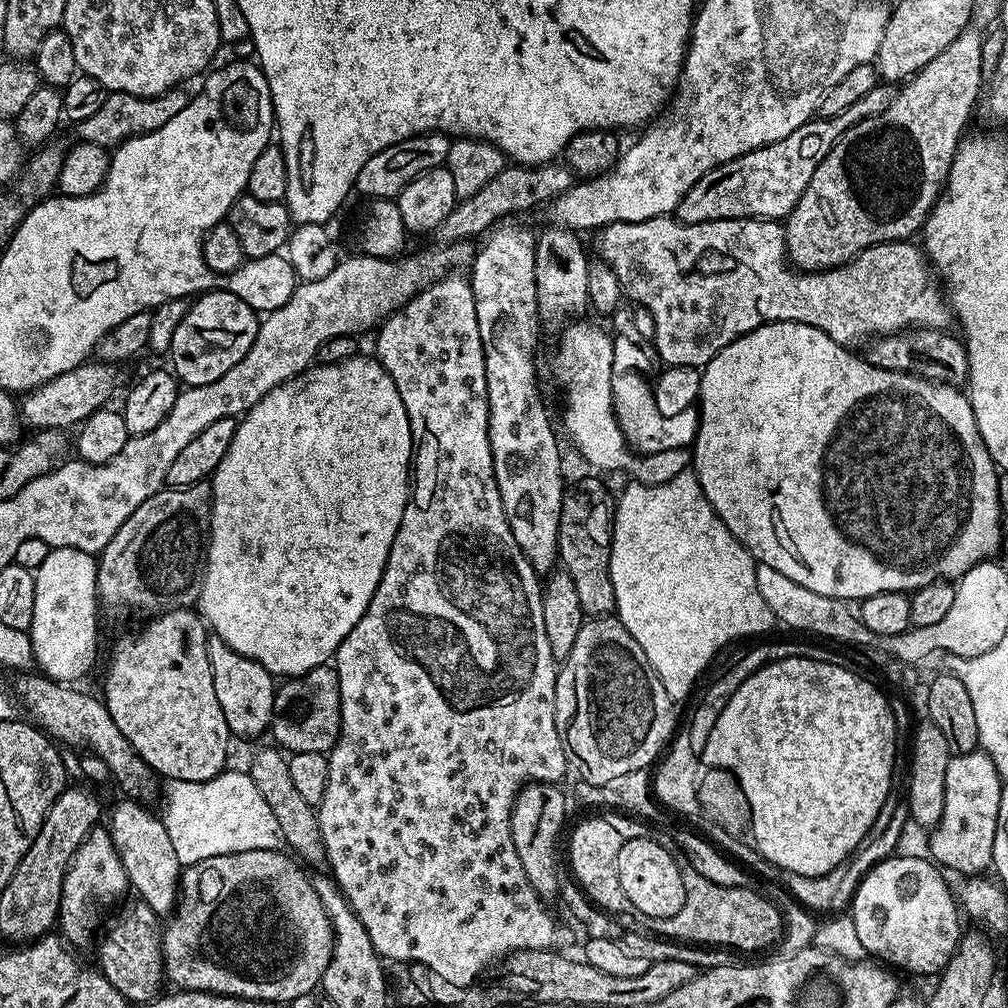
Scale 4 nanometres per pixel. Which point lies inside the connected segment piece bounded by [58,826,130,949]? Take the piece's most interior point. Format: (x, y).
(95, 874)

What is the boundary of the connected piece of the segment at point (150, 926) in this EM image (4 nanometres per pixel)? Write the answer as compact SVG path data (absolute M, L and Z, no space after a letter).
M136 902L129 916L124 916L104 936L100 944L99 971L122 994L125 1000L133 1005L147 1005L149 1000L161 995L165 987L164 955L160 949L161 929L156 928L157 913L150 910L150 906L143 902Z

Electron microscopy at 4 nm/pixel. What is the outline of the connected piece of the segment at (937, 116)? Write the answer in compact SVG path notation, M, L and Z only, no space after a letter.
M975 26L964 28L962 34L958 34L958 38L954 42L950 42L950 46L946 46L946 50L942 50L942 54L938 54L921 72L917 72L897 91L896 100L890 102L890 106L882 114L874 114L870 118L850 126L850 130L846 130L840 136L840 141L832 147L830 154L826 154L826 158L822 158L818 170L814 170L814 178L810 178L810 186L806 186L798 206L794 206L794 210L783 221L784 245L788 248L789 261L795 267L802 272L825 272L827 268L836 268L847 260L853 260L858 253L870 246L890 244L893 240L907 241L912 238L915 232L917 235L923 229L924 222L928 219L928 213L931 212L936 201L940 199L944 186L948 182L948 172L952 168L952 159L956 156L956 149L960 147L962 137L965 135L963 132L964 127L968 124L968 115L971 114L972 107L975 104L977 107L978 101L981 99L982 85L986 80L984 52L986 53L985 33L980 33Z

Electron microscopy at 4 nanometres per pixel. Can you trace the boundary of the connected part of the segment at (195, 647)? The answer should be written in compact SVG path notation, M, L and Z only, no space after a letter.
M175 608L169 612L157 615L156 620L149 628L144 628L141 632L128 632L125 636L120 636L116 640L116 645L112 648L112 661L108 664L108 669L104 672L104 693L102 699L104 705L108 707L110 718L114 718L114 726L122 730L122 734L130 742L130 746L135 750L136 755L153 772L164 776L168 780L185 779L186 782L206 782L223 772L228 763L228 740L230 733L226 726L226 718L222 714L222 706L218 706L218 694L214 694L214 674L210 670L210 654L208 653L208 642L210 639L209 629L205 621L192 608Z

